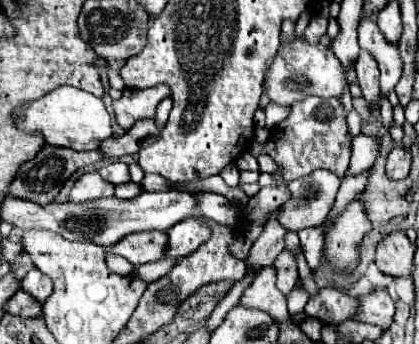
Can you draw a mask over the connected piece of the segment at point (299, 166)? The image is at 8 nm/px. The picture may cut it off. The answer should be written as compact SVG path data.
M307 96L305 100L291 106L291 114L281 124L277 124L277 128L271 128L269 140L265 144L259 144L259 142L253 144L251 154L271 156L281 168L281 174L287 182L307 176L317 168L327 168L335 172L339 178L343 178L349 168L351 142L353 142L353 136L349 134L347 114L341 102L337 98L325 100L319 96Z

